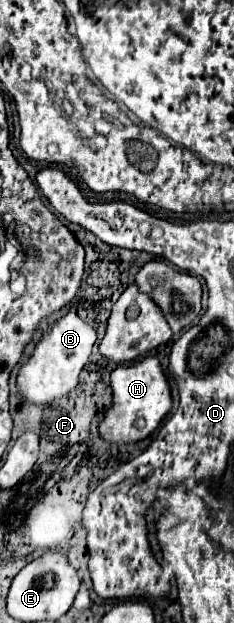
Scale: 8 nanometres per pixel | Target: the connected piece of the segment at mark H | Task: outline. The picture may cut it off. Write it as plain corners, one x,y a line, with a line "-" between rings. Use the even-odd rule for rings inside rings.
146,356
130,366
118,366
110,376
112,392
114,392
114,406
106,412
106,418
100,424
100,434
108,442
138,442
148,438
160,422
166,418
166,414
172,410
172,394
170,394
170,382
160,366
160,360
156,356
-
144,418
144,428
136,426
136,420

